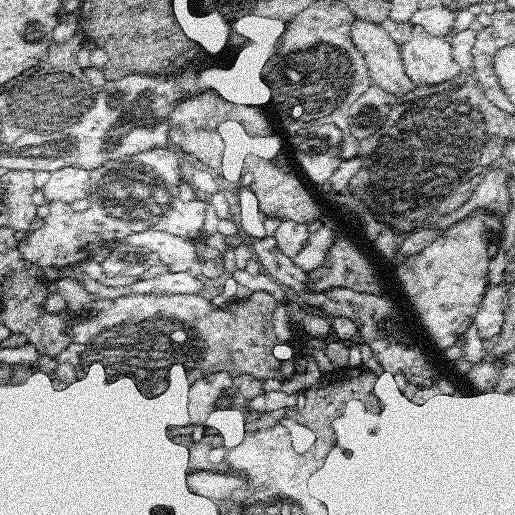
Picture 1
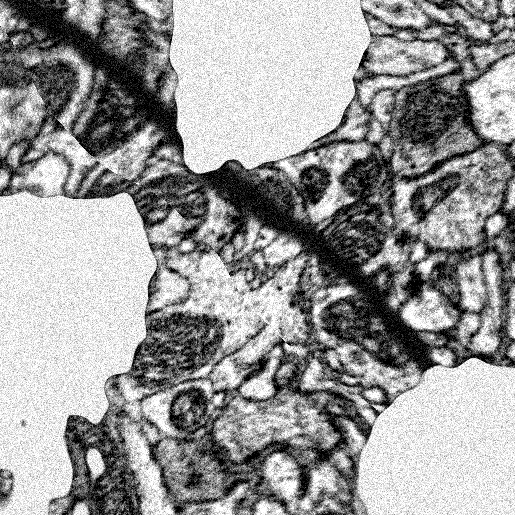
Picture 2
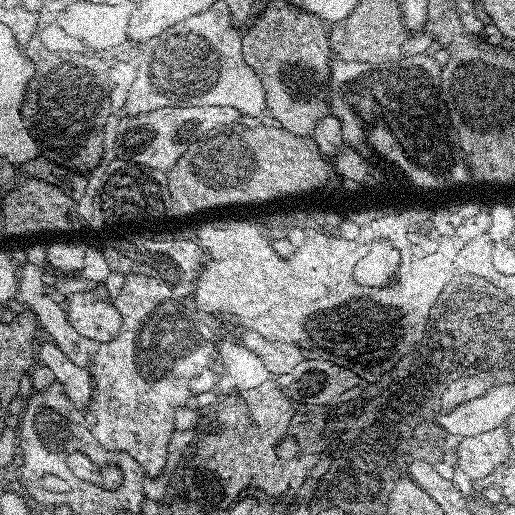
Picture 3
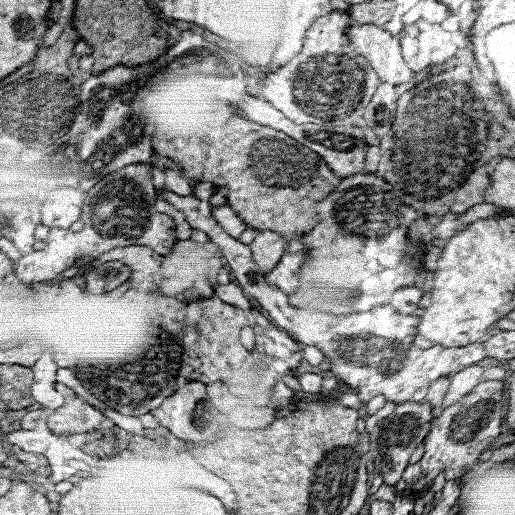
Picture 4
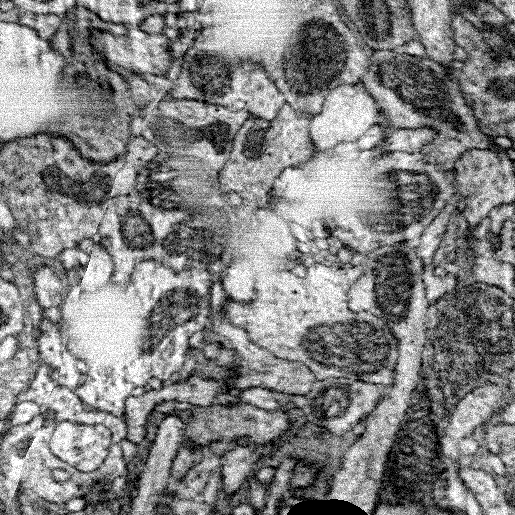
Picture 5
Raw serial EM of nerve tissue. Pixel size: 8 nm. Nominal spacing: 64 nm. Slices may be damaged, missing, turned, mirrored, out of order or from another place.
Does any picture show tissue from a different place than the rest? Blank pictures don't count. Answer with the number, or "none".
none

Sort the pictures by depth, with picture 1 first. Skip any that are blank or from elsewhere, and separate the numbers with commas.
1, 4, 3, 2, 5

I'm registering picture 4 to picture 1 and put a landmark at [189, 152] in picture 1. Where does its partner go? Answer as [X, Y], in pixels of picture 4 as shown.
[166, 159]

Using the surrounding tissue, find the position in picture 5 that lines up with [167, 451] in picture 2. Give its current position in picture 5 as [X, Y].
[343, 438]

